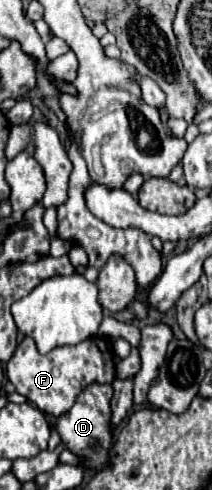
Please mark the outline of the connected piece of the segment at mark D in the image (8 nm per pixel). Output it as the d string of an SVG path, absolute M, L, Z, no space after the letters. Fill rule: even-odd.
M87 386L87 390L83 390L83 394L79 394L79 398L75 400L73 408L67 414L57 418L57 430L61 434L65 448L85 458L87 460L83 464L85 468L101 470L109 462L109 456L111 456L111 432L109 432L111 396L113 396L111 386Z

